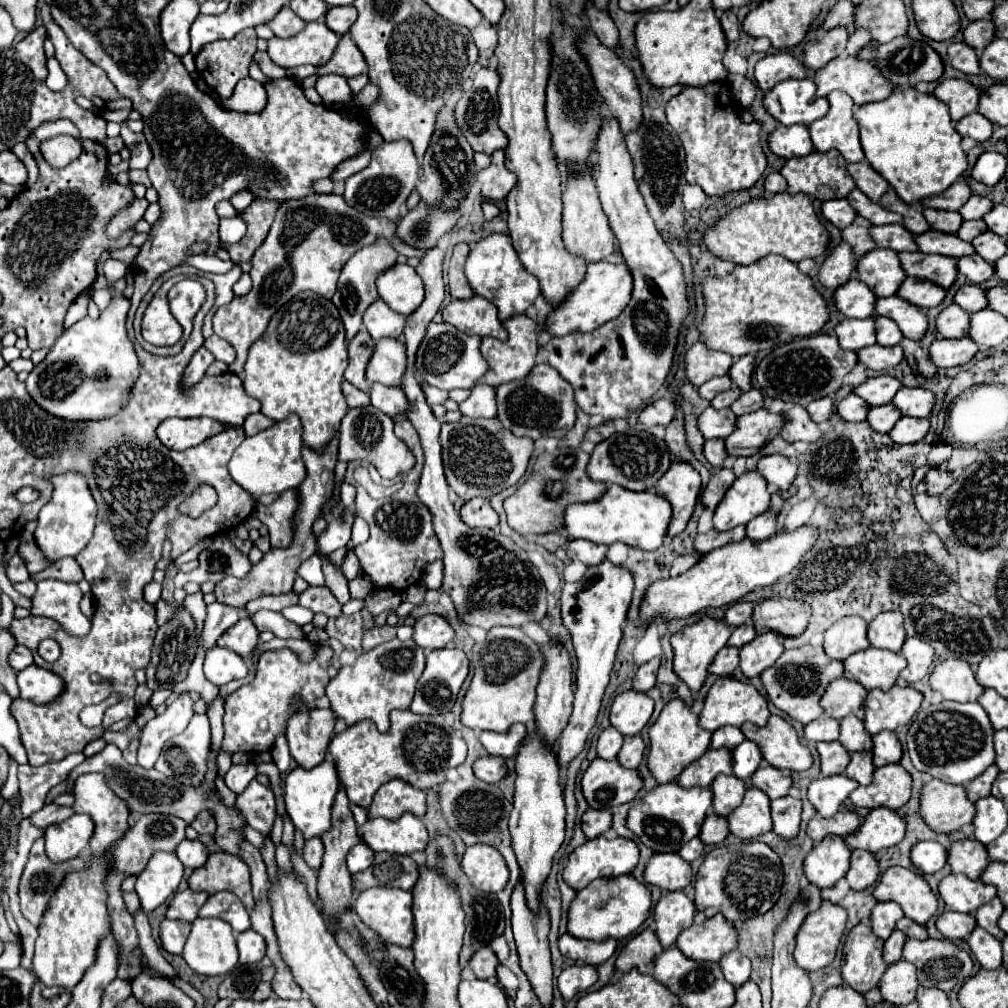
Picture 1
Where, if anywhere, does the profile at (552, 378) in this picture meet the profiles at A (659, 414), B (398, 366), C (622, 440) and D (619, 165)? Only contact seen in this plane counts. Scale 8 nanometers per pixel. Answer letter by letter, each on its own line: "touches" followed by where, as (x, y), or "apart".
A: apart
B: apart
C: apart
D: touches (559, 373)

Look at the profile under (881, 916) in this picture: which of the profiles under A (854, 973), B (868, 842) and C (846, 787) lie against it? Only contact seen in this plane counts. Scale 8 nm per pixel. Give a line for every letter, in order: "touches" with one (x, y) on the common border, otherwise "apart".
A: touches (874, 932)
B: apart
C: apart

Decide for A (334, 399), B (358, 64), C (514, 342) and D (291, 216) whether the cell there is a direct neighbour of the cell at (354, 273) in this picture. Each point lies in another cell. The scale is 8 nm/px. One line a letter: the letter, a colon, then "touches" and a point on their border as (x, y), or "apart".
A: touches (340, 318)
B: apart
C: apart
D: touches (359, 250)

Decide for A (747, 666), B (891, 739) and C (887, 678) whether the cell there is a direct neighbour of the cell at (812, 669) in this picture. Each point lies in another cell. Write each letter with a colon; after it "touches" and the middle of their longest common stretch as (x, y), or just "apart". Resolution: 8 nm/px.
A: touches (772, 663)
B: apart
C: touches (844, 668)

